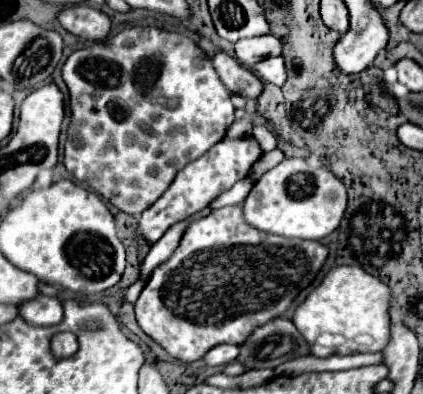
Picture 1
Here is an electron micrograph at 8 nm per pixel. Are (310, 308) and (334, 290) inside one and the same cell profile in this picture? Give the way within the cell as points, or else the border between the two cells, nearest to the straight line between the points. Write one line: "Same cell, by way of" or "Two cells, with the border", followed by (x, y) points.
Same cell, by way of (330, 303)

